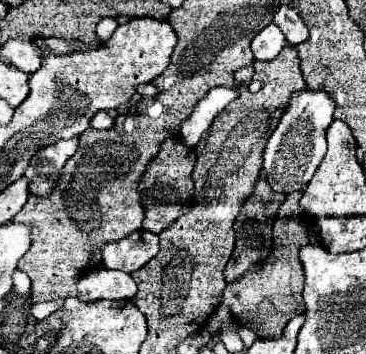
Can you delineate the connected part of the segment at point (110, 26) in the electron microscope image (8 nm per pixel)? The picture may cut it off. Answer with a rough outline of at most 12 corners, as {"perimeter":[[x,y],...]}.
{"perimeter":[[113,18],[97,24],[95,36],[105,42],[117,28]]}

